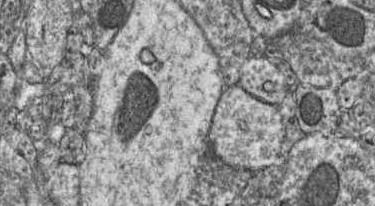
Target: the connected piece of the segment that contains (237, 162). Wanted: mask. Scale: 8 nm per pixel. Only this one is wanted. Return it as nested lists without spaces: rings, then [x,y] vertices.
[[[240,84],[224,88],[209,132],[209,144],[217,158],[233,168],[254,173],[277,160],[284,138],[285,130],[277,106],[255,98]]]

